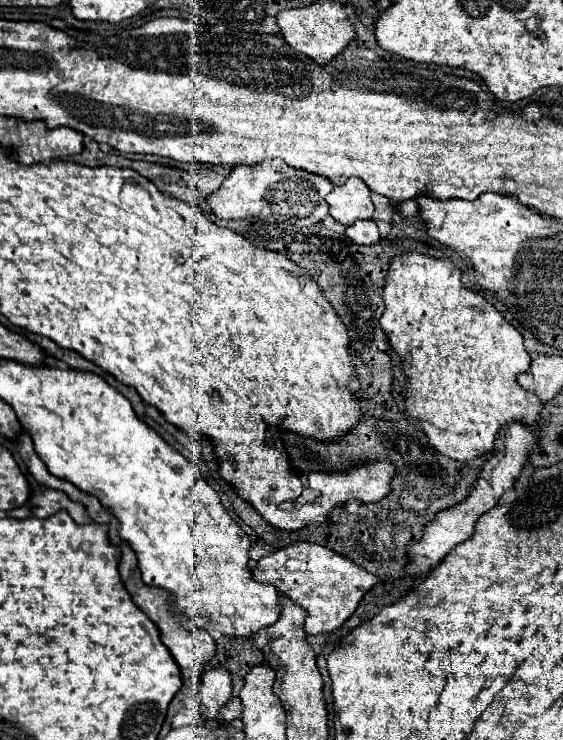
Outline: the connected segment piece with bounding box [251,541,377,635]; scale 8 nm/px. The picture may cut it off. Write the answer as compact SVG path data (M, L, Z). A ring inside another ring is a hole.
M305 541L287 545L267 557L261 557L253 565L251 575L259 583L277 587L281 595L289 597L307 611L307 619L305 619L307 635L329 633L341 627L353 615L363 595L377 583L375 575L363 571L351 559L347 557L343 559L343 555L329 551L327 547Z

